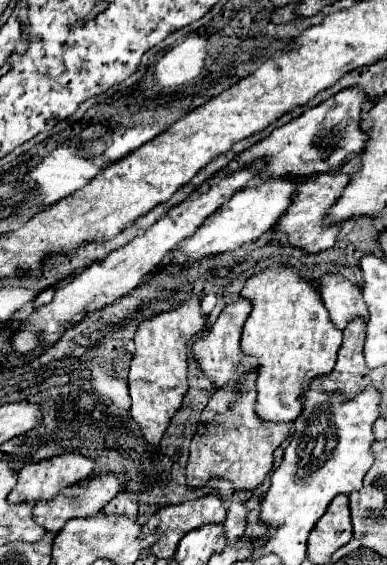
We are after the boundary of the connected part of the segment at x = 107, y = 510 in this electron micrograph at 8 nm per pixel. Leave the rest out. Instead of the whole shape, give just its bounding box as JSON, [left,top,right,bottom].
[104,494,138,516]

